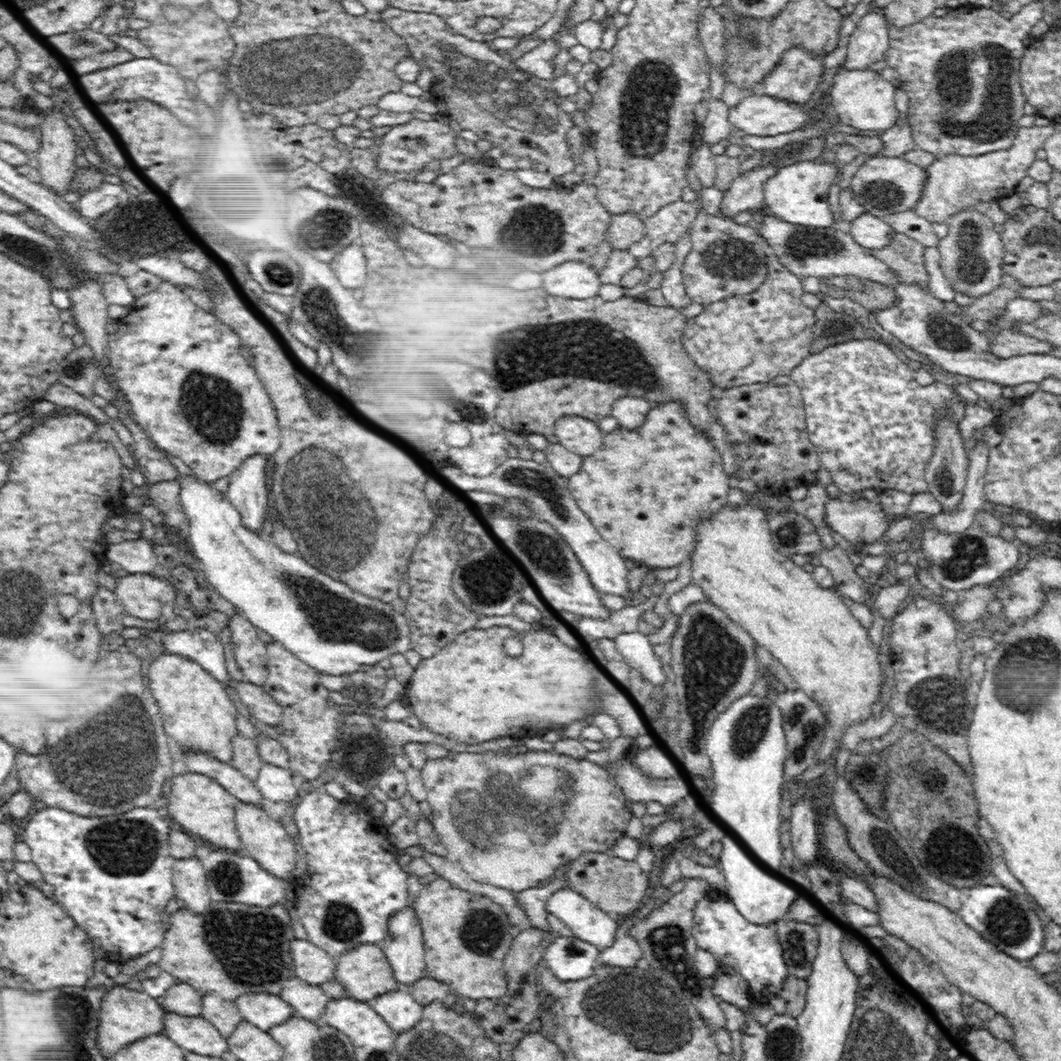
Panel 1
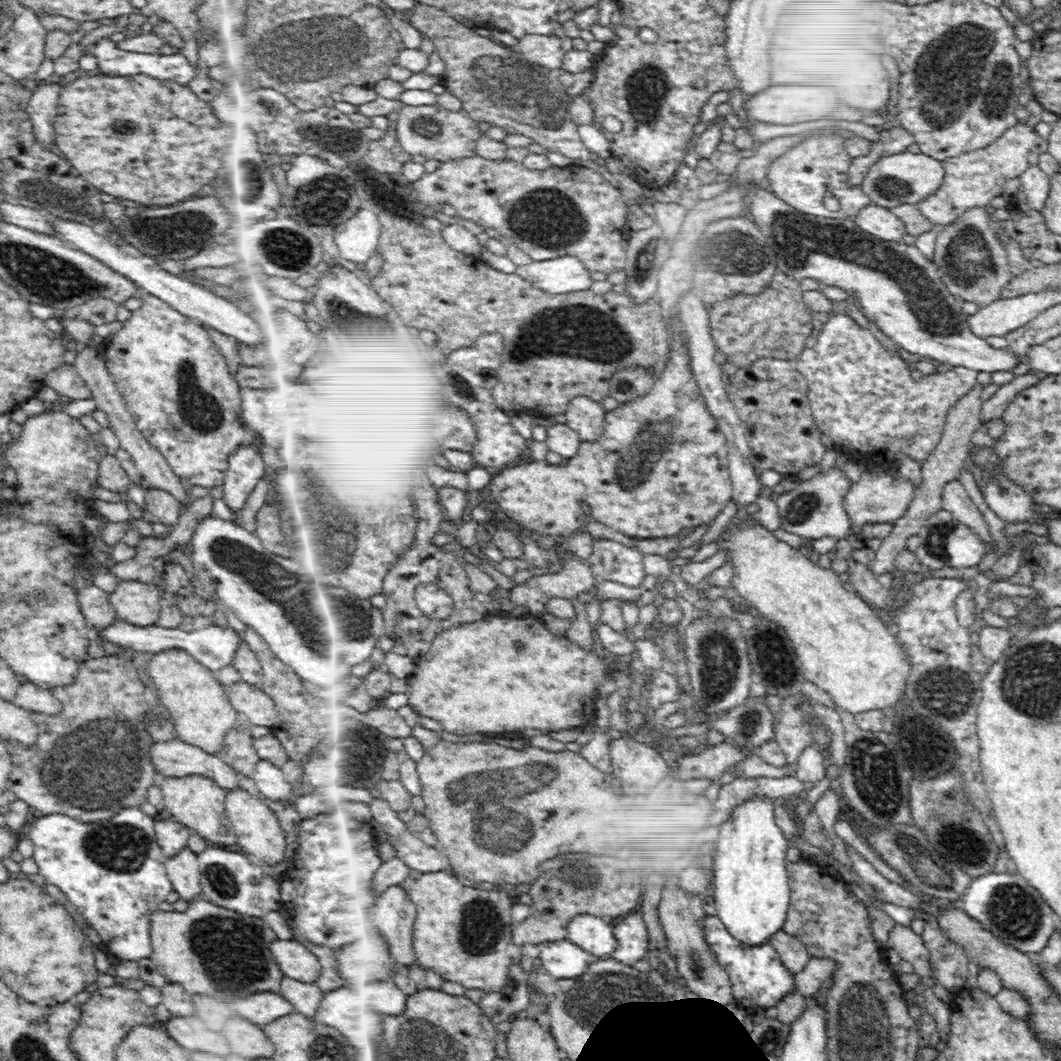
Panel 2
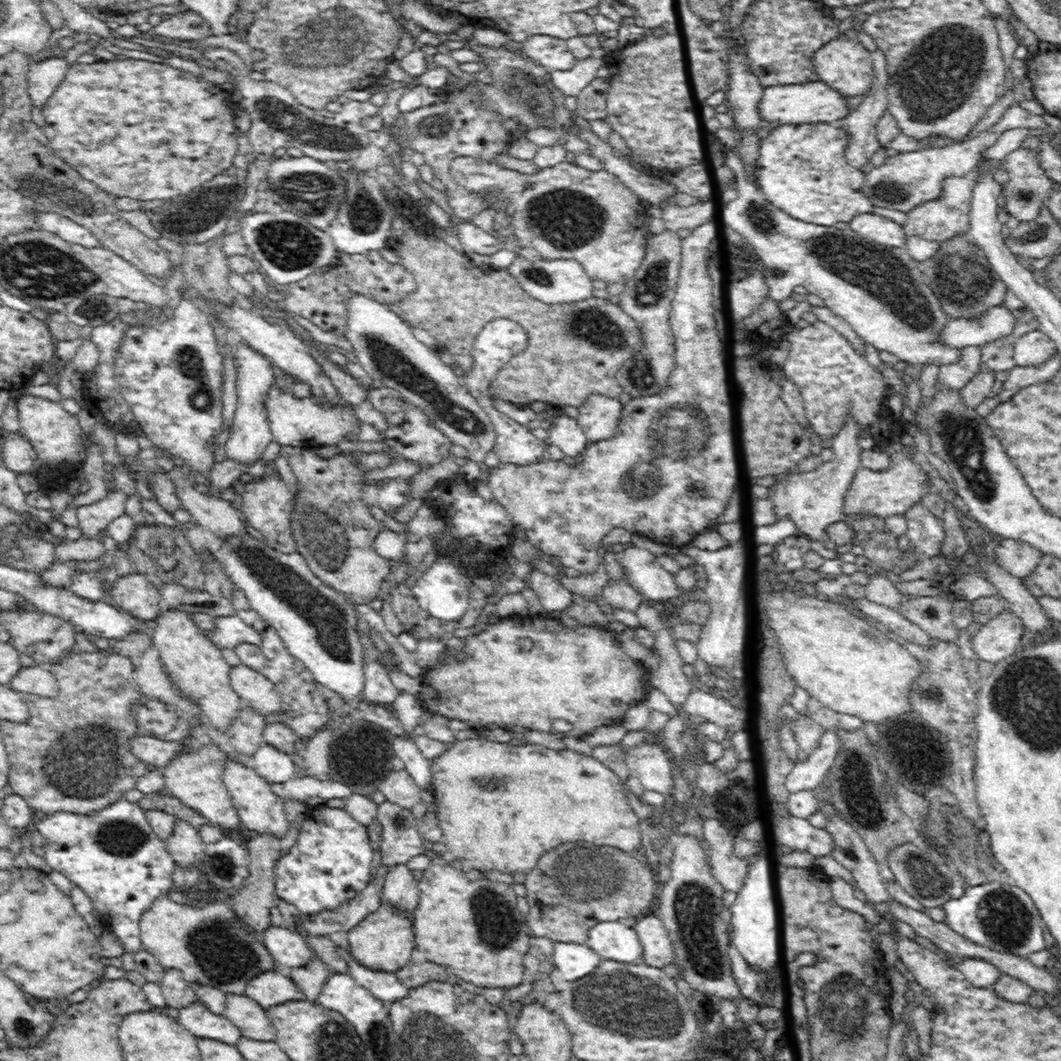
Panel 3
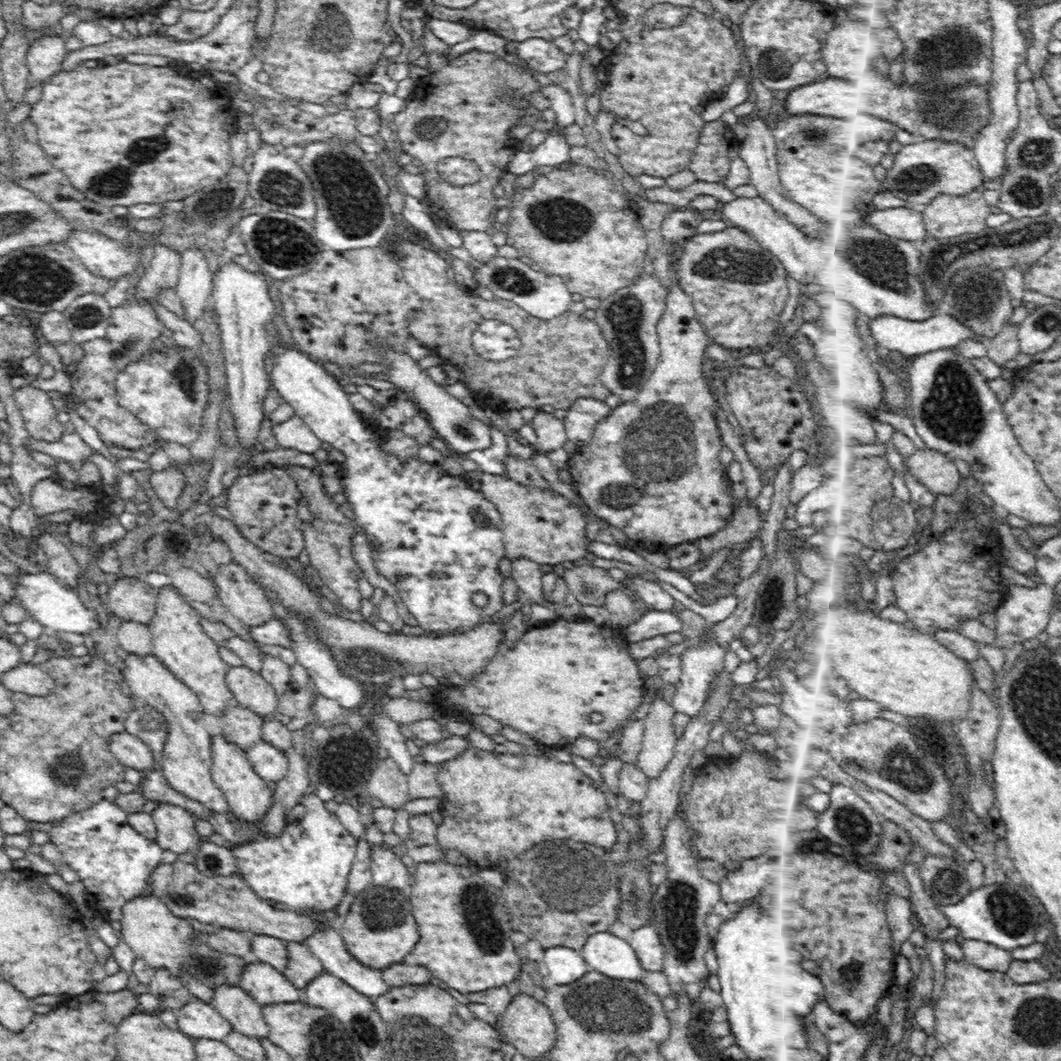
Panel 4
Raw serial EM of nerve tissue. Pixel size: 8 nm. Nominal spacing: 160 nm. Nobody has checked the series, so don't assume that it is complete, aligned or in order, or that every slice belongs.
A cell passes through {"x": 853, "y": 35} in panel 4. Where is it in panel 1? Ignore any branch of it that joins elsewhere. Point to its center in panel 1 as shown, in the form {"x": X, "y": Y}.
{"x": 863, "y": 99}

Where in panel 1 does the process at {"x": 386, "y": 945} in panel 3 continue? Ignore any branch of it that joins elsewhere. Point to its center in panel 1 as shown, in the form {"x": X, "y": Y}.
{"x": 365, "y": 973}

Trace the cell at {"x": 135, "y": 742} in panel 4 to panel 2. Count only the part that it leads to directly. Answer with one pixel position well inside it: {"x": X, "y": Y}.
{"x": 178, "y": 758}

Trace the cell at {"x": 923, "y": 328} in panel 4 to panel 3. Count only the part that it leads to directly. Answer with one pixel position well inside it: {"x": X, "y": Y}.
{"x": 998, "y": 323}

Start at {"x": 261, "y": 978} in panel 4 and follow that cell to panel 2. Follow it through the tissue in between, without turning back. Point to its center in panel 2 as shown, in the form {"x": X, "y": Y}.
{"x": 265, "y": 1007}

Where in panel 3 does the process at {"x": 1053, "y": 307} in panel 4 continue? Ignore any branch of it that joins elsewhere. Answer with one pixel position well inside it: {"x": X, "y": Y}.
{"x": 1030, "y": 350}

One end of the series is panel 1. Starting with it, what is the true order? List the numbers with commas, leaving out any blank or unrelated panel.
1, 2, 3, 4

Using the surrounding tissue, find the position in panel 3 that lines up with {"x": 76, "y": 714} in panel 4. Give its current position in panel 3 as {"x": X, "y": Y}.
{"x": 80, "y": 707}

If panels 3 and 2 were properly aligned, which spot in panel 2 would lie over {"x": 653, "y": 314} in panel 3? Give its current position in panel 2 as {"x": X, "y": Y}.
{"x": 637, "y": 312}

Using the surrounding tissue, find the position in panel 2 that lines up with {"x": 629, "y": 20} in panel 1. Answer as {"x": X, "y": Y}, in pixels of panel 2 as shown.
{"x": 630, "y": 14}

